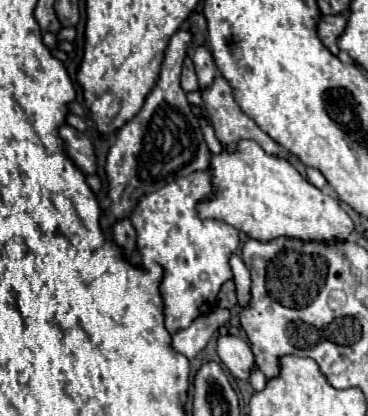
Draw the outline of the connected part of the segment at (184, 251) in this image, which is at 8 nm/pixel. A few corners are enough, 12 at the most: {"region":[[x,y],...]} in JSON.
{"region":[[211,171],[141,195],[131,211],[143,267],[165,269],[169,333],[233,279],[239,231],[201,219]]}

